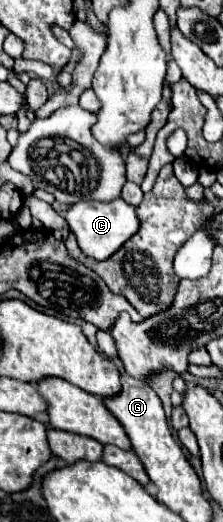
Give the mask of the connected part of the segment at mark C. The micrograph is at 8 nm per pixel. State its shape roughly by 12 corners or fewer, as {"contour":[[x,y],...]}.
{"contour":[[122,198],[78,202],[66,222],[84,254],[110,258],[140,228]]}

